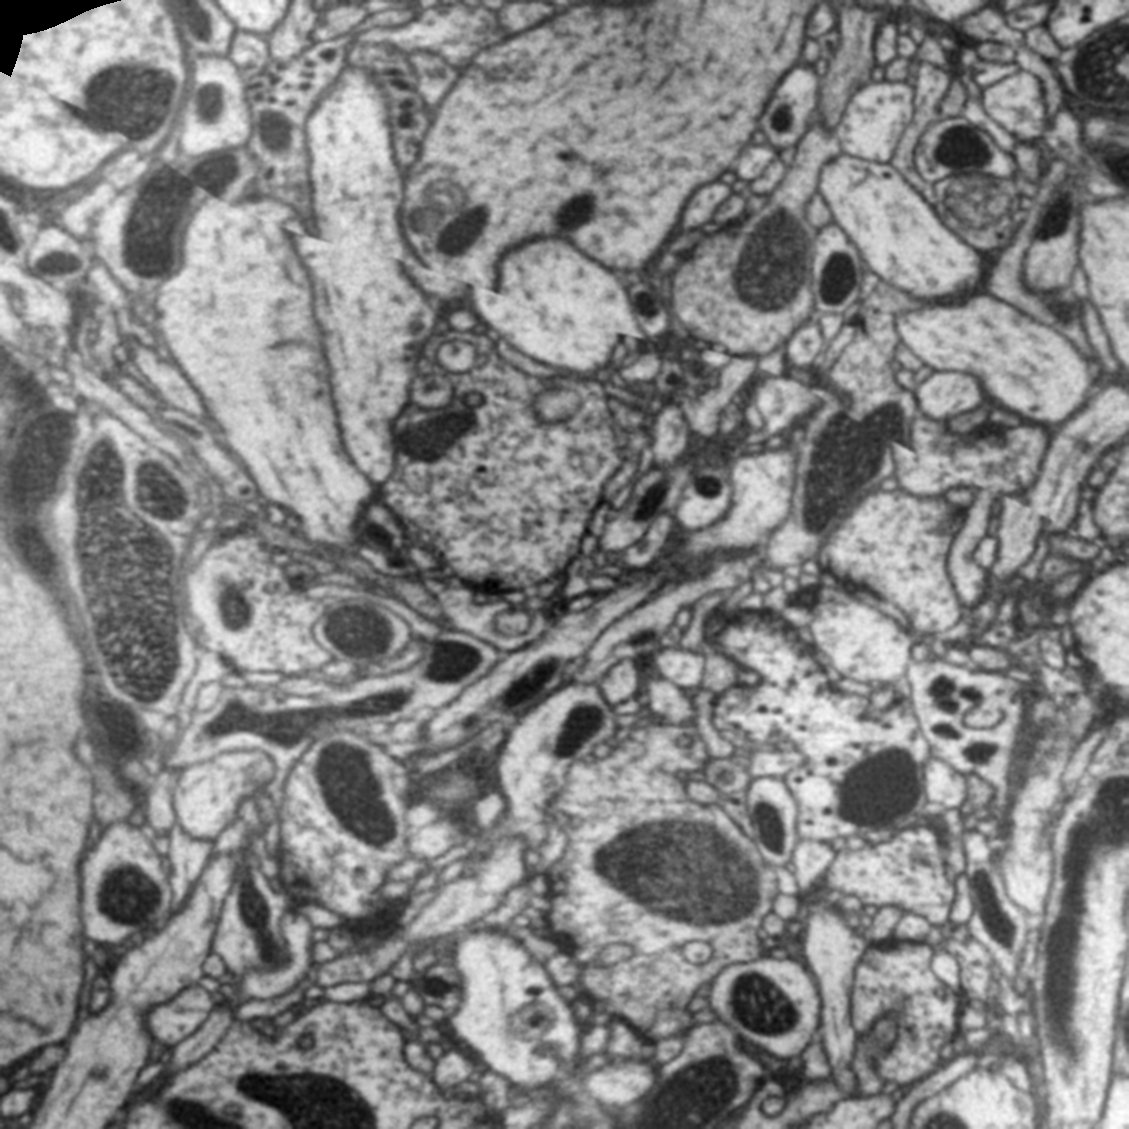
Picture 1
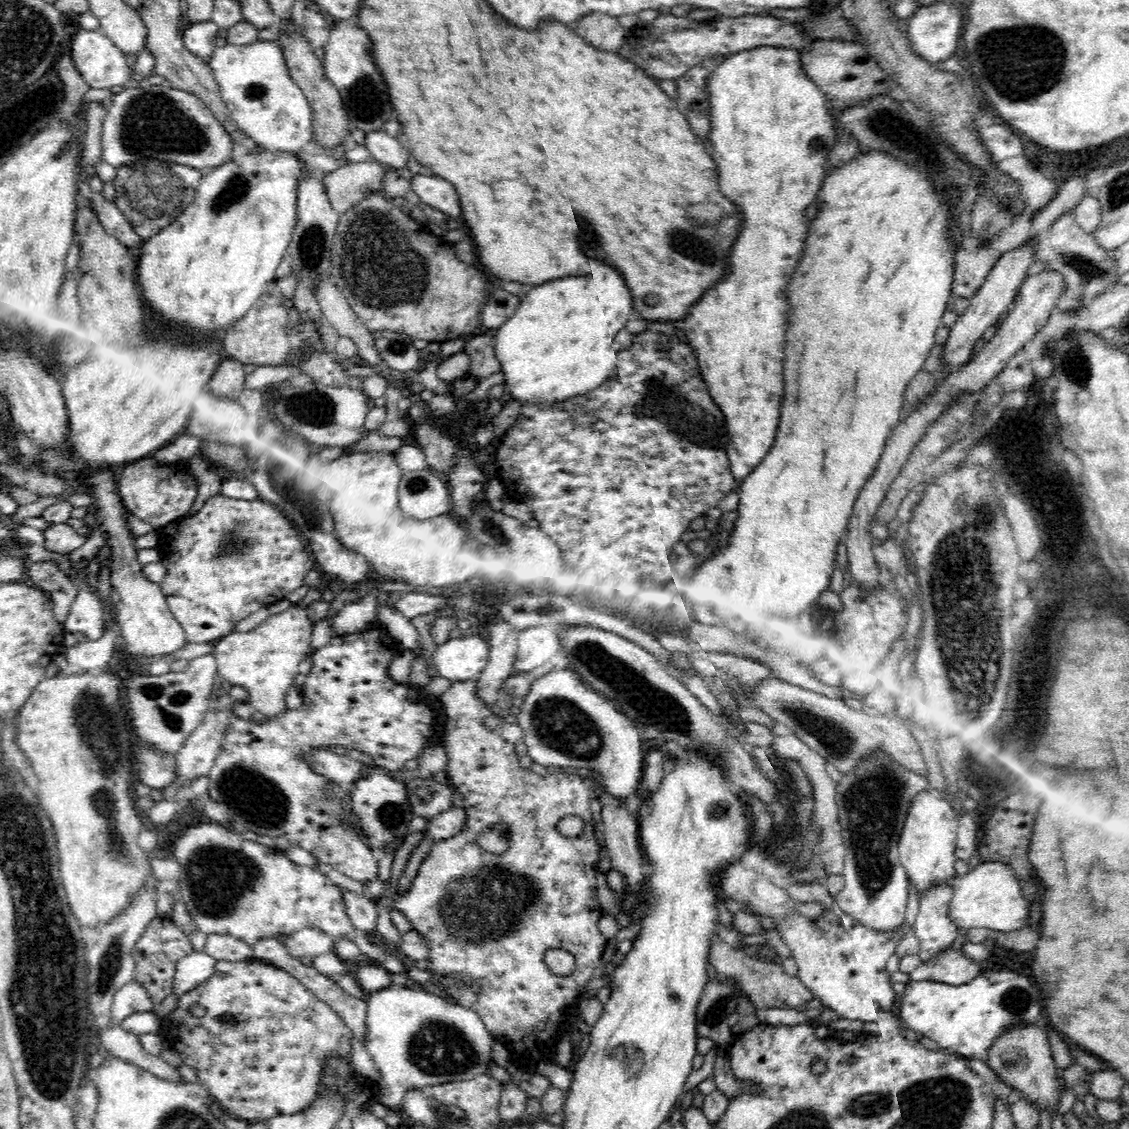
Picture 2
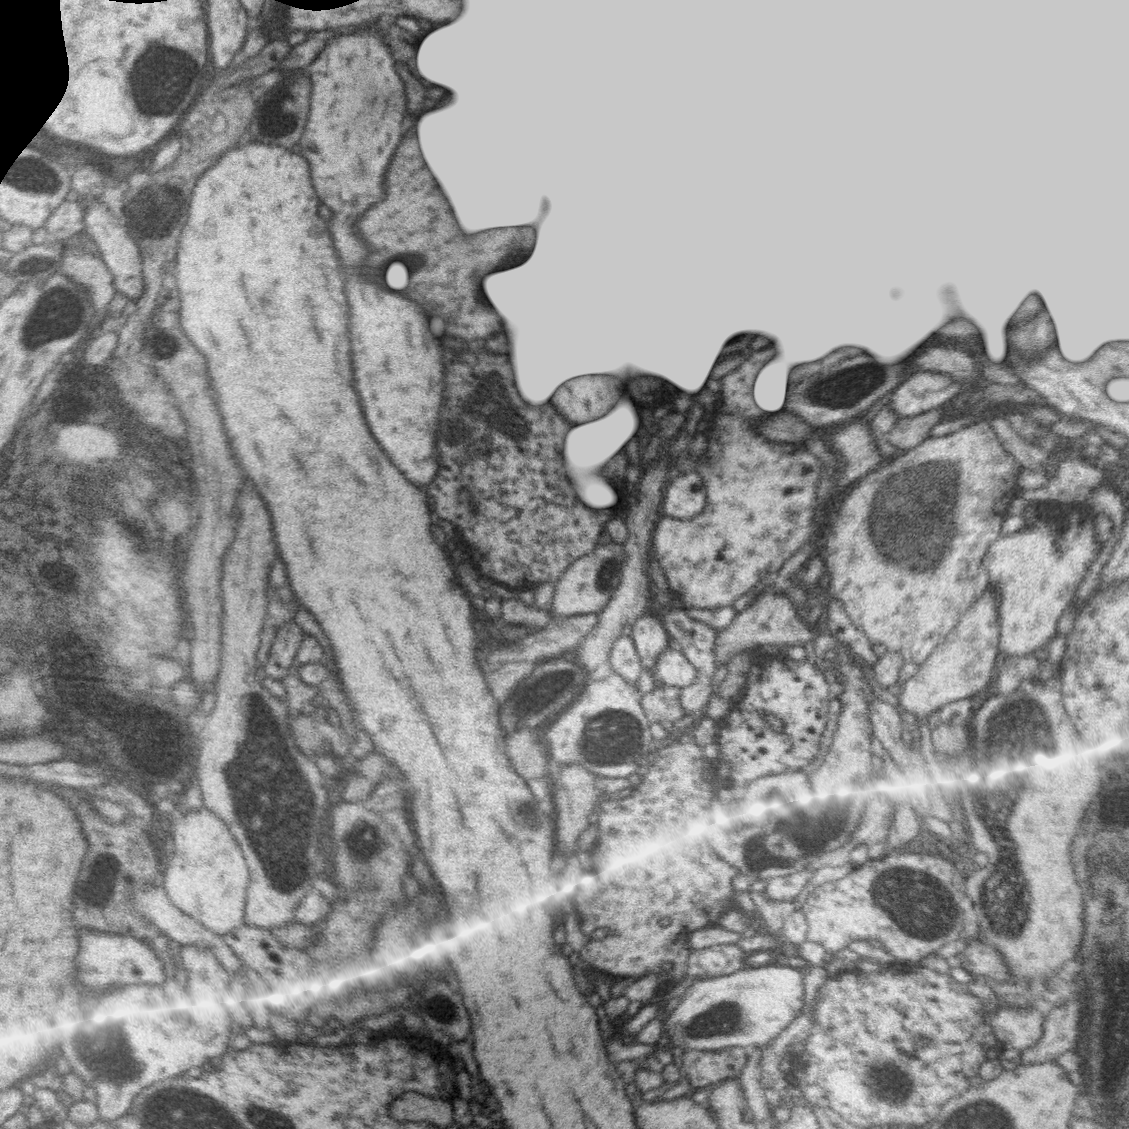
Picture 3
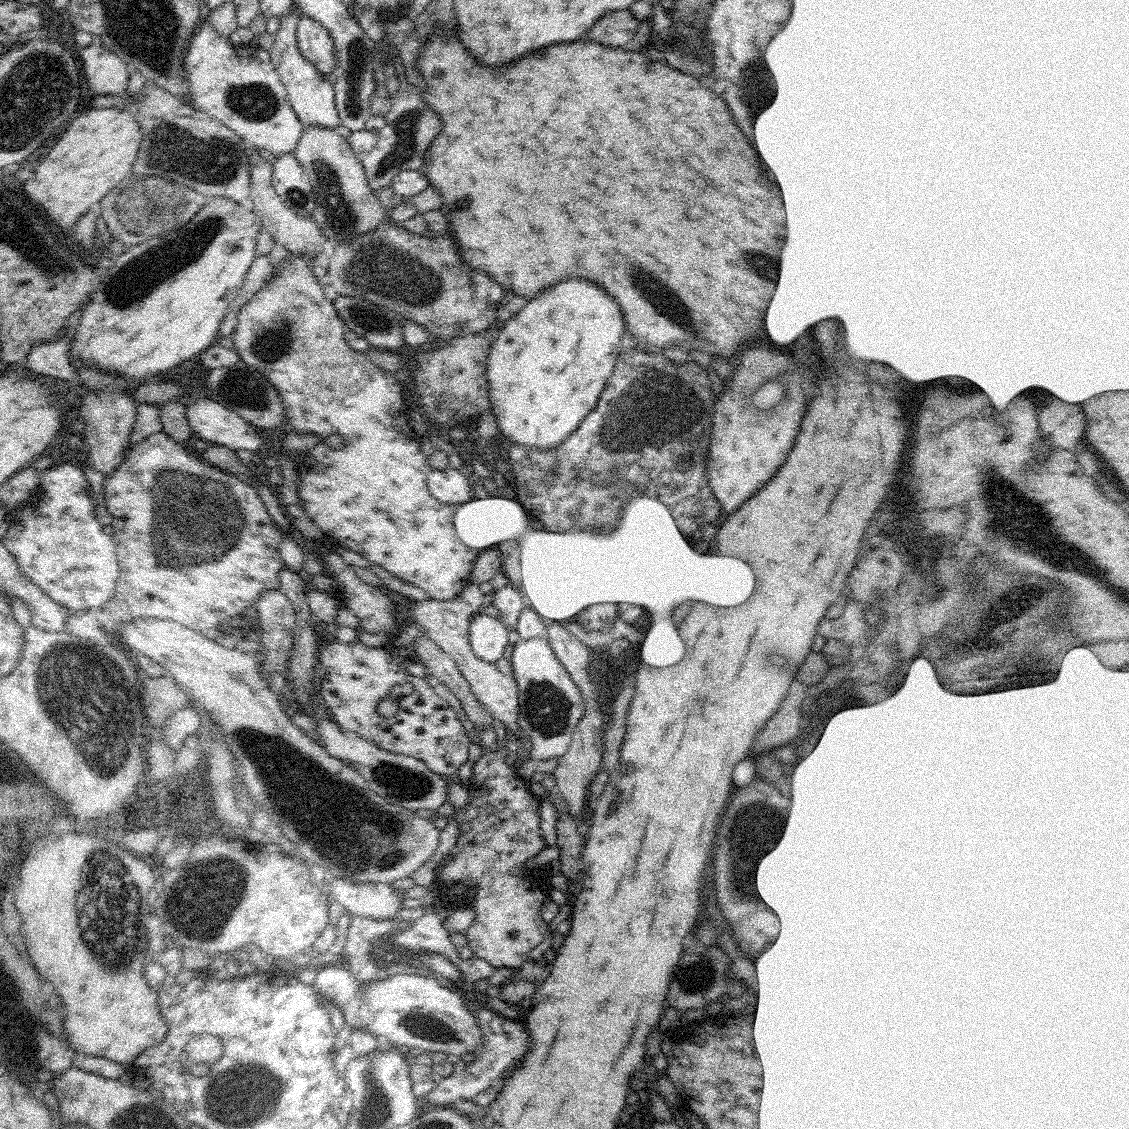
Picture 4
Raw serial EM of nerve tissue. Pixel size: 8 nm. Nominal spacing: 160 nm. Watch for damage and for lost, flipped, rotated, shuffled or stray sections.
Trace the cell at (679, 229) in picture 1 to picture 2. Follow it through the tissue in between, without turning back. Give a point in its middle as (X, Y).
(435, 192)

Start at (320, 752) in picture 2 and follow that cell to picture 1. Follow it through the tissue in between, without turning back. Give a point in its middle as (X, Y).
(777, 764)

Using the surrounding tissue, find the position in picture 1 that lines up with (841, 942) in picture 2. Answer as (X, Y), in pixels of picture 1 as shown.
(285, 917)

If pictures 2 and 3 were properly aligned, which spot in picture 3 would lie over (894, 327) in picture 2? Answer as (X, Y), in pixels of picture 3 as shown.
(232, 313)

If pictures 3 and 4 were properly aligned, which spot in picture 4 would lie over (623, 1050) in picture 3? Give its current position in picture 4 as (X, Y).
(497, 1042)

